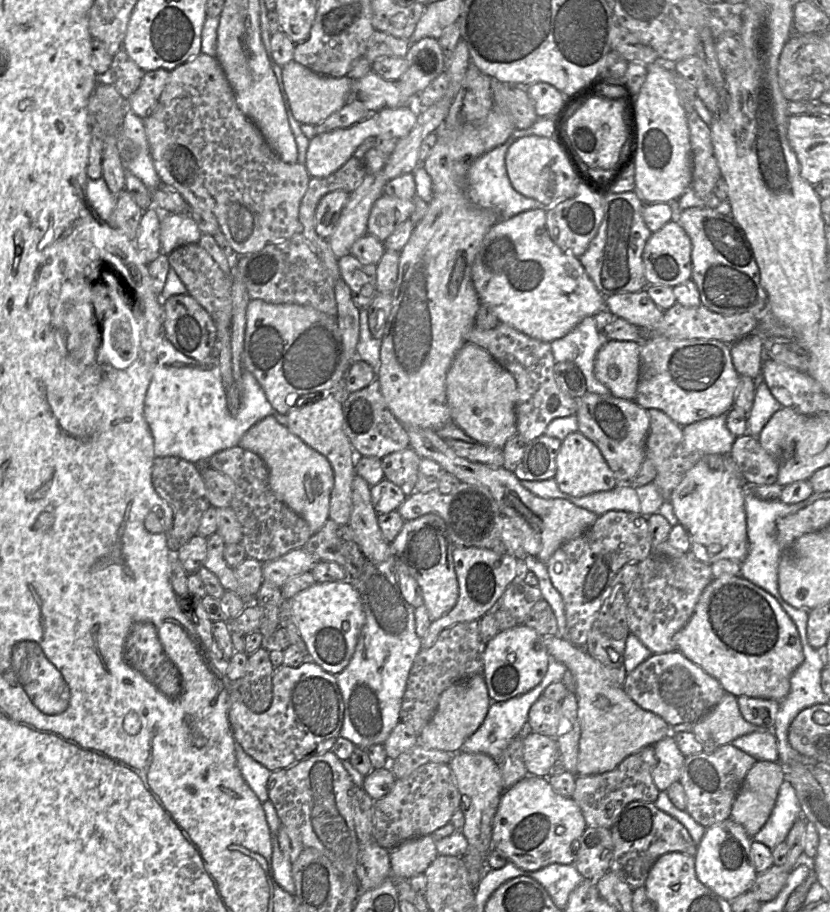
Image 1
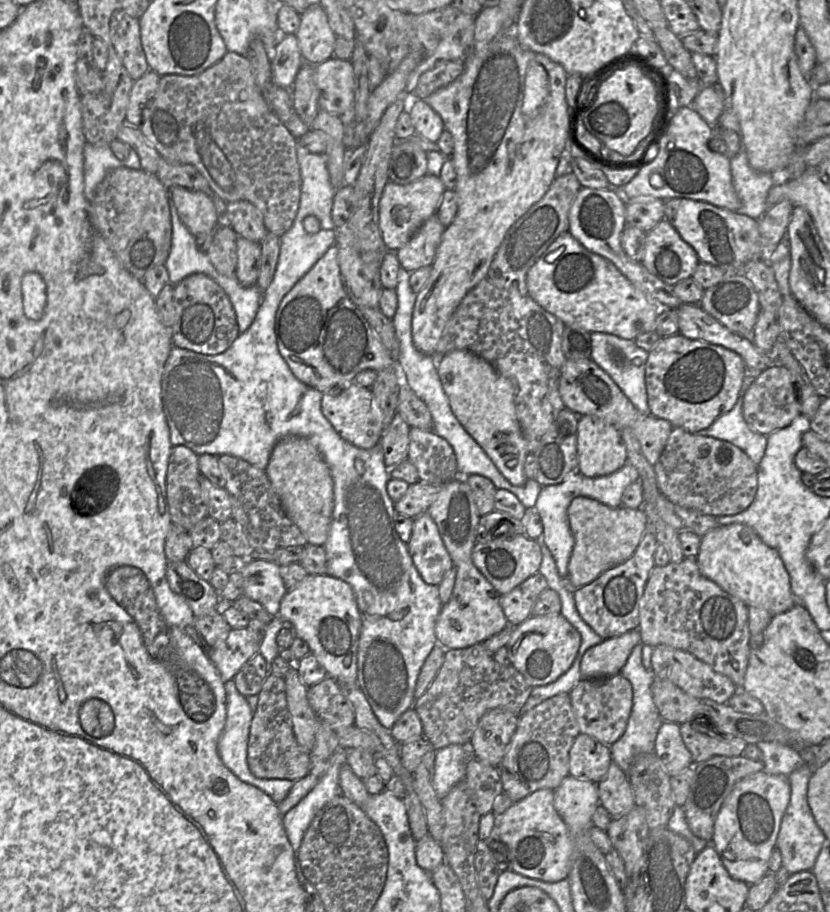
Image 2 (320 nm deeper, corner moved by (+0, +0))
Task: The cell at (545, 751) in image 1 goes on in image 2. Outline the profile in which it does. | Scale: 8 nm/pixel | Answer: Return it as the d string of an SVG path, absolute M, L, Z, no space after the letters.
M580 733L569 751L569 775L597 784L605 778L611 762L609 746Z

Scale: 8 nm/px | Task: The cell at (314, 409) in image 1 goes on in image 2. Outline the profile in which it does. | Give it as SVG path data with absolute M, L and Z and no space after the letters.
M355 382L349 383L346 386L335 386L335 387L343 387L341 392L337 395L332 395L329 392L323 393L322 399L321 399L321 411L325 418L329 421L329 423L333 426L333 428L337 431L337 433L347 442L351 443L352 445L361 448L361 449L371 449L374 446L376 446L383 435L383 423L381 421L381 411L378 407L374 405L374 399L372 399L372 392L370 388L362 387Z

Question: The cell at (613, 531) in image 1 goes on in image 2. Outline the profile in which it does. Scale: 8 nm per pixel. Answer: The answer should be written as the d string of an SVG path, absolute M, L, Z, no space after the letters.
M647 530L633 555L625 562L603 572L595 580L573 593L575 605L582 619L602 638L609 639L639 626L639 606L645 585L655 566L654 553L658 542Z

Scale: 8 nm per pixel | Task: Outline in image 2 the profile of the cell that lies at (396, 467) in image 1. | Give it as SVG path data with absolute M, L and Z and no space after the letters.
M411 427L407 459L416 467L419 481L442 486L460 477L453 448L433 430Z

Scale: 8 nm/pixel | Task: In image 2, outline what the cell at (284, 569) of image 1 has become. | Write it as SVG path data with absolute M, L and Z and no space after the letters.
M263 559L239 560L238 569L244 578L243 595L259 602L271 615L279 614L280 602L287 588L280 575L280 566Z

